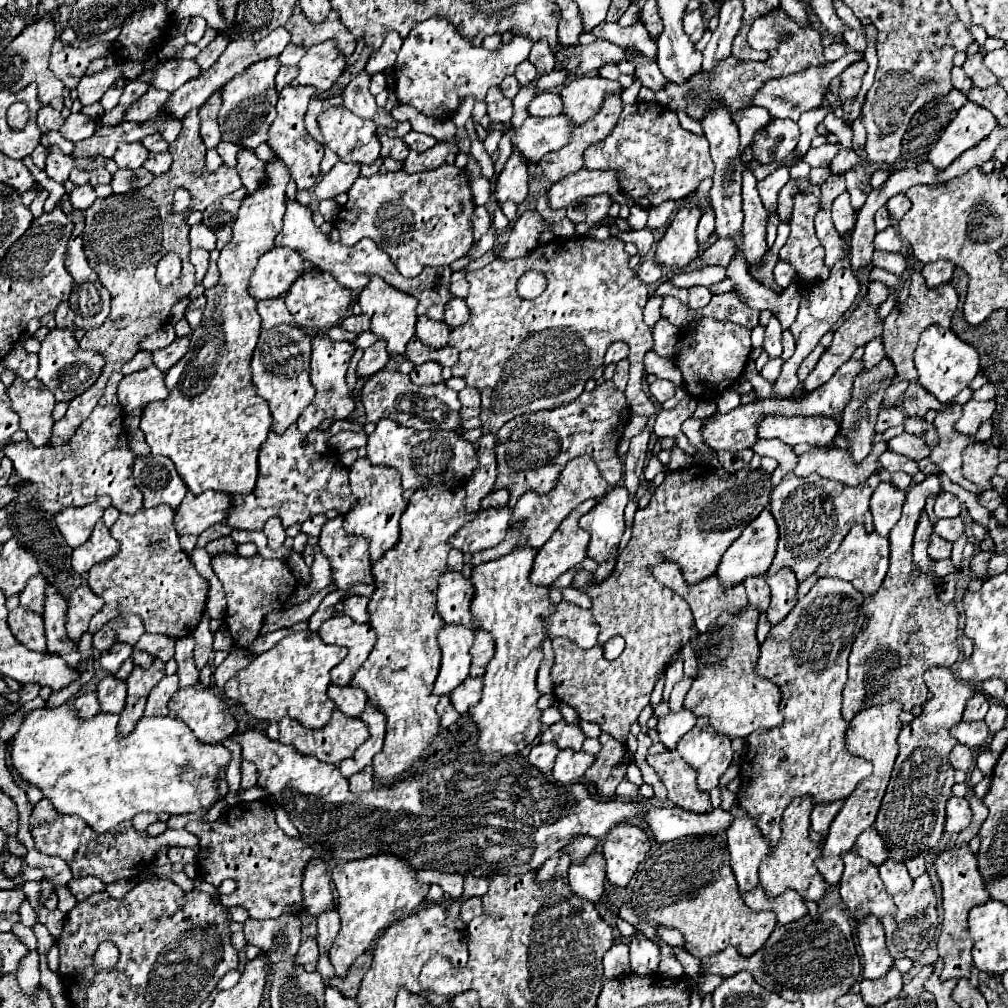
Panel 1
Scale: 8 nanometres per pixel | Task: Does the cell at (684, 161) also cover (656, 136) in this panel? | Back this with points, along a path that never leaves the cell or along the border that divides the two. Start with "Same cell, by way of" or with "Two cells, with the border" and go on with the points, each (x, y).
Same cell, by way of (662, 157)

